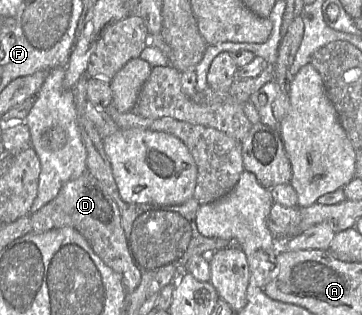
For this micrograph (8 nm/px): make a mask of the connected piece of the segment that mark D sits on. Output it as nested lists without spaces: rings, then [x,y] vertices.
[[[88,171],[66,182],[52,201],[29,216],[34,233],[62,227],[76,229],[89,242],[103,263],[121,276],[127,293],[133,292],[138,287],[141,274],[128,251],[119,207],[107,192],[107,188]]]

